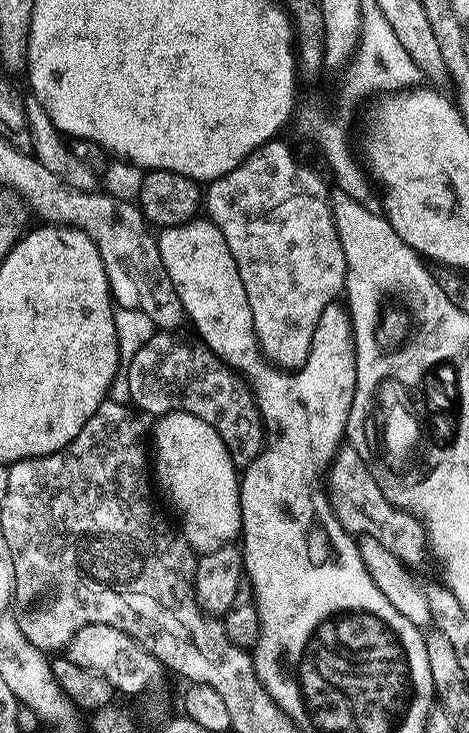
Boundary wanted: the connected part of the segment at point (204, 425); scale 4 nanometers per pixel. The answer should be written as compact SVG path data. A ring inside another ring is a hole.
M183 411L167 412L155 421L154 476L168 491L168 500L180 515L179 527L197 553L215 548L241 533L240 476L218 430L200 417Z

